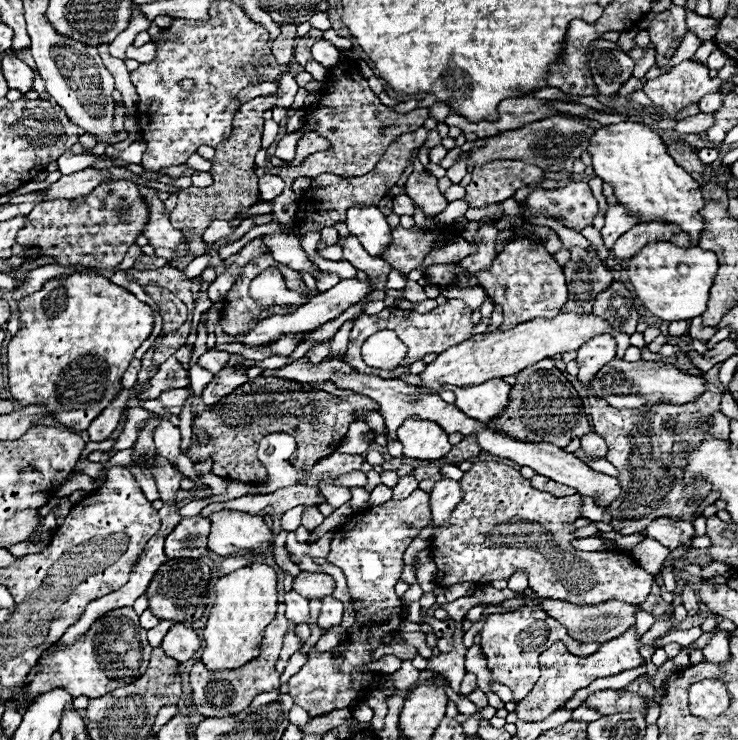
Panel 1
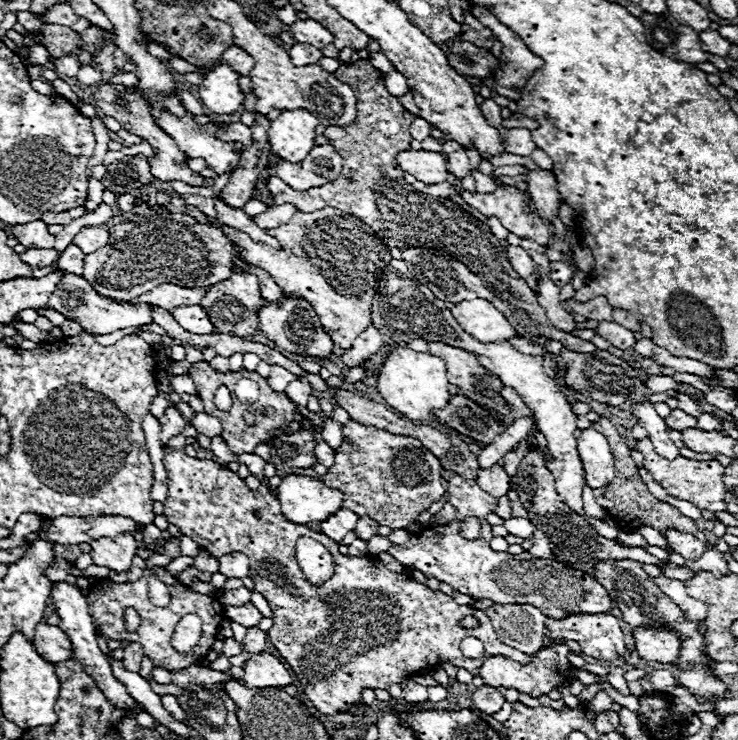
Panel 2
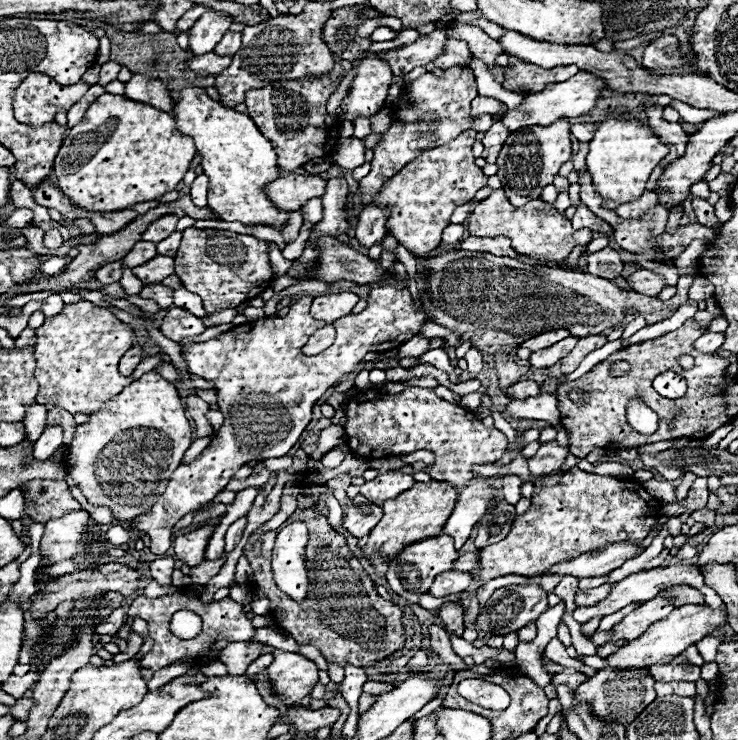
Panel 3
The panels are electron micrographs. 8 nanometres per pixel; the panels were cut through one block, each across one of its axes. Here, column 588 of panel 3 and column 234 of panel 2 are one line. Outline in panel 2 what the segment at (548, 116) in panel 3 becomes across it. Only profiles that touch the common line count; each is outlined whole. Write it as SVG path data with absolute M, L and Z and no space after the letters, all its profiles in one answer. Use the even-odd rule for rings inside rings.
M226 64L206 72L202 84L198 86L198 98L214 114L232 114L240 110L244 94L238 86L238 74Z

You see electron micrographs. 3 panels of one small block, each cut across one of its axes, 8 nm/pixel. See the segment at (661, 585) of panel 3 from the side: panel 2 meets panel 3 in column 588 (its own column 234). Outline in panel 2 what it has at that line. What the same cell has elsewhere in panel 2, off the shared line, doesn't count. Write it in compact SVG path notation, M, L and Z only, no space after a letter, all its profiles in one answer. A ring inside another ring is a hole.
M246 602L244 606L224 606L224 616L246 628L258 626L258 622L262 618L262 614L254 608L252 602Z

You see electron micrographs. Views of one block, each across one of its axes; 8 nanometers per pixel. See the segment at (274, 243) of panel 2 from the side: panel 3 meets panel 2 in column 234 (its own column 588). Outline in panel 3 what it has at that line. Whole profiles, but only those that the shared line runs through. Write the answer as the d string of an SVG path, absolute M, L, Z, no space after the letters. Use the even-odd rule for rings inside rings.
M580 204L578 210L576 210L576 214L574 214L574 228L576 228L576 230L580 230L580 228L590 228L592 232L602 232L602 234L608 234L608 236L614 234L614 228L612 228L608 222L600 220L600 218L598 218L594 212L590 212L584 204Z

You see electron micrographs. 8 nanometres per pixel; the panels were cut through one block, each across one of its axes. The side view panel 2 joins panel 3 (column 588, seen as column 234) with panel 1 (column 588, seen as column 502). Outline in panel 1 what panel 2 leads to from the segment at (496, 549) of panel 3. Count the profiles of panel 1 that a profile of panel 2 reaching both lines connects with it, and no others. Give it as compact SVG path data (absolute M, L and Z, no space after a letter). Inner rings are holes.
M528 606L528 608L516 610L516 612L508 612L508 614L492 614L486 620L486 626L482 628L480 634L480 646L482 654L488 660L490 678L498 684L510 686L512 692L514 692L516 702L526 698L526 694L532 690L532 686L540 678L538 656L546 648L550 648L554 642L564 642L568 652L576 654L576 656L582 656L582 658L590 656L598 650L598 644L576 644L576 640L572 640L568 636L568 632L560 624L556 624L556 620L552 620L538 606Z

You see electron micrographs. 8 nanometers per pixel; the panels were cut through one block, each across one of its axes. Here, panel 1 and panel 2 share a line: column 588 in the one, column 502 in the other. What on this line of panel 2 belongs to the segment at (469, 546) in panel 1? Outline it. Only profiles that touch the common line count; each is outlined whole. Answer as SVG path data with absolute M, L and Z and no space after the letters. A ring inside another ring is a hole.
M452 476L448 480L448 500L458 508L458 518L448 522L446 525L433 526L430 529L422 530L422 536L410 536L410 540L406 544L394 544L388 552L402 564L414 570L420 570L426 576L434 576L440 582L448 582L454 590L468 594L472 598L488 598L496 604L534 604L536 608L540 608L548 618L554 620L562 620L570 614L604 614L610 612L612 608L612 598L608 596L606 588L592 576L588 576L582 570L574 570L570 566L564 566L562 562L556 560L546 560L546 558L534 558L530 552L522 552L522 554L508 554L508 552L494 552L490 548L490 540L492 540L492 528L486 522L486 516L490 512L496 510L498 500L494 500L490 494L482 492L478 488L478 484L474 480L462 480L462 476ZM466 516L478 516L482 522L482 534L476 540L466 540L460 534L460 524L464 522Z

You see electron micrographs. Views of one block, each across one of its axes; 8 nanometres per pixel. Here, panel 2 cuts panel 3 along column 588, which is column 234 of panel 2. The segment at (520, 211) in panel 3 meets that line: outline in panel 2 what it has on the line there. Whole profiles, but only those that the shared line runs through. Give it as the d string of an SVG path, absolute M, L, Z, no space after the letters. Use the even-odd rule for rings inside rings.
M328 206L308 214L298 210L288 224L278 226L274 230L266 230L270 232L270 236L280 240L282 250L274 250L272 246L254 242L244 232L226 226L222 226L222 232L230 236L230 242L236 242L242 248L240 252L242 258L250 260L250 264L266 268L266 272L274 276L276 284L286 294L296 294L312 304L312 308L320 316L322 326L334 340L336 348L350 350L354 340L372 324L370 308L372 308L372 296L376 292L376 282L378 276L382 276L382 270L390 264L392 256L390 248L386 248L386 244L378 238L378 234L370 226L362 224L358 218L350 218L340 210ZM326 230L334 230L334 236L330 236ZM312 256L320 256L320 266L316 260L312 260ZM332 272L334 272L334 288L328 282L328 276L332 276Z

